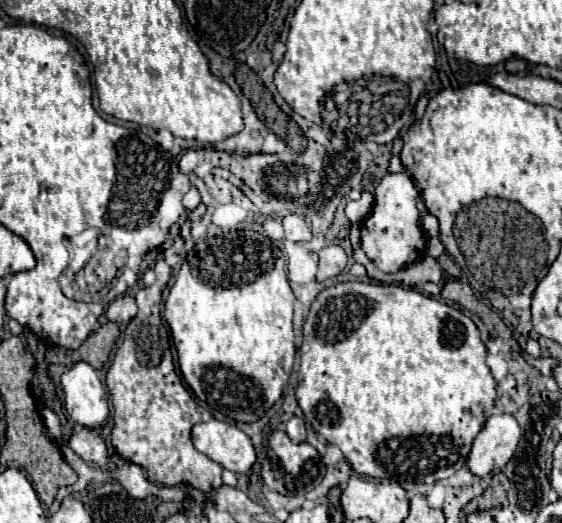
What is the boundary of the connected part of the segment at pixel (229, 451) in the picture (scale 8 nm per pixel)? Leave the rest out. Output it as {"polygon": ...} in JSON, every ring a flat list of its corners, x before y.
{"polygon":[[200,422,192,428,192,442,196,450,234,474,250,470,256,462,256,450,250,436,232,422]]}

